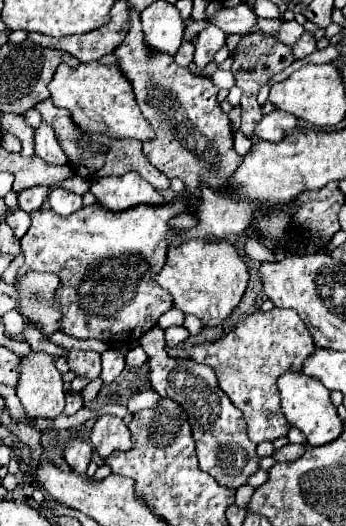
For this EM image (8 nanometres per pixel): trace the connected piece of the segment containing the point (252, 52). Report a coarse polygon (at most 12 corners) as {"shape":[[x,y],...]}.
{"shape":[[263,31],[243,35],[233,55],[241,133],[255,137],[259,89],[295,61]]}

